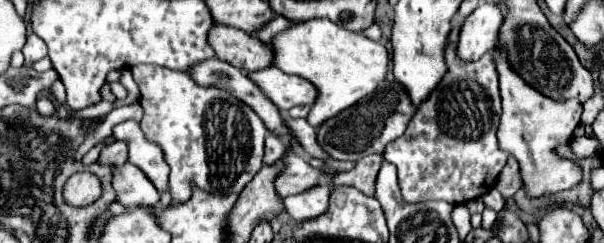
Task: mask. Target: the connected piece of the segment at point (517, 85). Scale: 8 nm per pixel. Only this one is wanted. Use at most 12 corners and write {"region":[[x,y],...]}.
{"region":[[495,47],[499,149],[527,197],[581,183],[557,155],[581,119],[577,99],[531,89]]}

